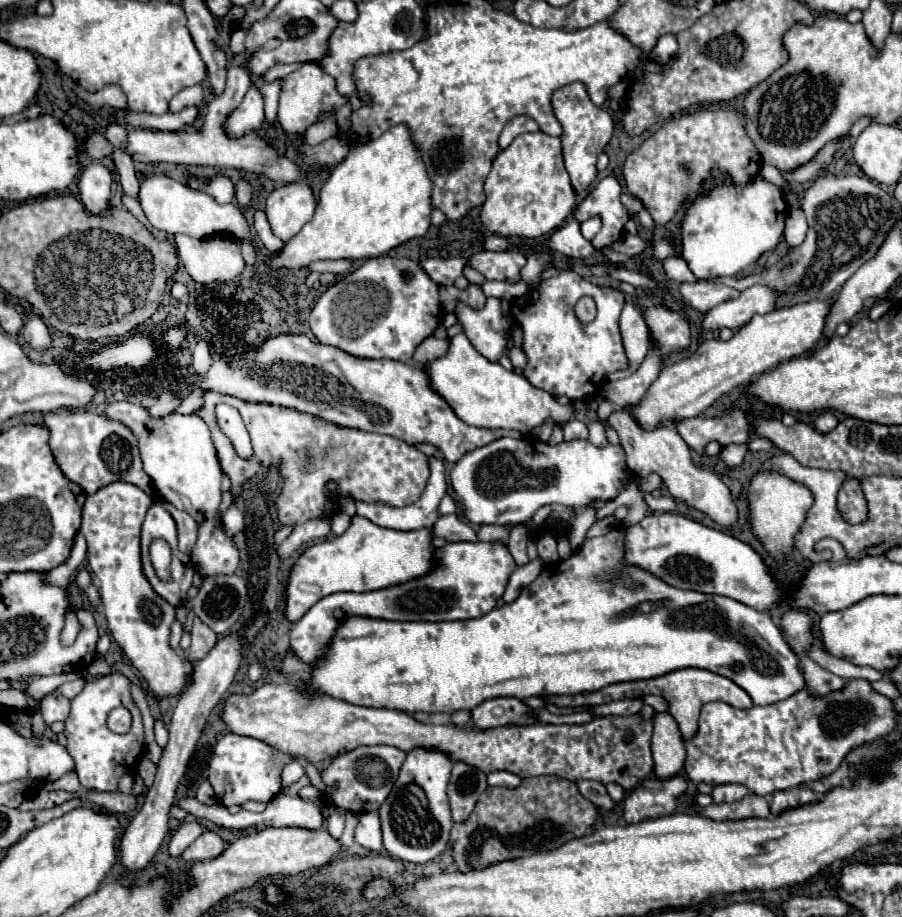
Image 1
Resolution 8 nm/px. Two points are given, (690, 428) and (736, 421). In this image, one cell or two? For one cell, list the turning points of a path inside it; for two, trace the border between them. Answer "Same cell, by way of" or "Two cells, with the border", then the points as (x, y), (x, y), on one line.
Same cell, by way of (719, 424)

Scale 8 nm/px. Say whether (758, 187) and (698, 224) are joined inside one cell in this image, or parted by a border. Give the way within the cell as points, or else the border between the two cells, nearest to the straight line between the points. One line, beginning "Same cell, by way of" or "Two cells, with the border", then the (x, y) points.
Same cell, by way of (735, 217), (709, 213), (700, 227)

